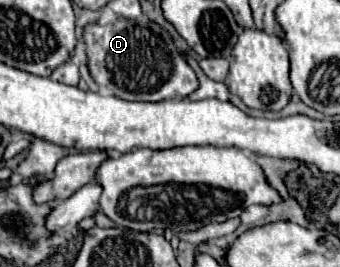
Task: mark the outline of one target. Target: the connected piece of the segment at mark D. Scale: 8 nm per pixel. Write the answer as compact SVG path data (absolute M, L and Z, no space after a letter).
M116 20L110 24L92 22L82 30L86 42L88 70L94 82L110 94L132 102L162 102L172 98L186 98L198 90L198 78L186 56L178 50L174 38L156 22Z

